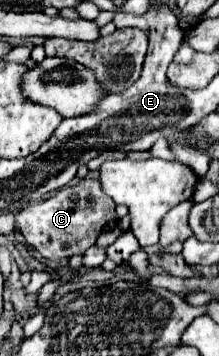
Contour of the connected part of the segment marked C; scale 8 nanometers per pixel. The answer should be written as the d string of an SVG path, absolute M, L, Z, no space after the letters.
M81 179L75 185L61 187L45 201L35 201L17 213L17 229L25 241L49 261L63 261L79 251L87 251L103 231L117 227L115 203L105 195L95 179Z

